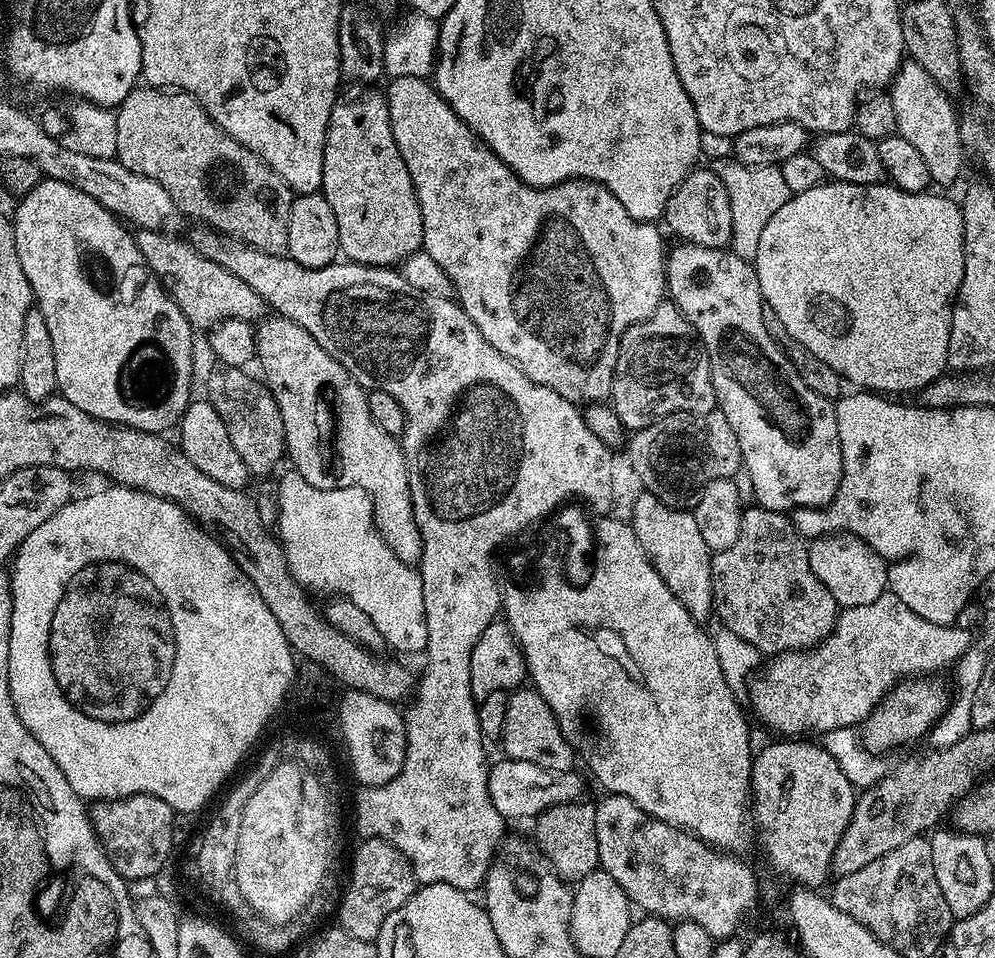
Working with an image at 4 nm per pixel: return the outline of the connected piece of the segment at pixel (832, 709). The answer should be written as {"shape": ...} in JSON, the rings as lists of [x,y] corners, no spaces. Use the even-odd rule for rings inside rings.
{"shape":[[[886,590],[872,603],[841,609],[831,635],[815,647],[773,655],[749,681],[748,704],[762,723],[782,736],[800,736],[806,731],[827,734],[834,729],[853,727],[867,719],[901,680],[930,676],[950,664],[955,665],[973,643],[971,629],[927,622],[898,598],[894,590]]]}

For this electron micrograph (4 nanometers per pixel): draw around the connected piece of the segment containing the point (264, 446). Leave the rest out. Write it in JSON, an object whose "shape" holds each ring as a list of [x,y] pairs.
{"shape":[[[217,367],[217,372],[208,376],[208,403],[218,410],[218,418],[226,422],[226,434],[230,434],[230,443],[238,450],[238,458],[246,462],[253,477],[264,476],[276,468],[276,463],[286,456],[284,446],[284,427],[282,414],[276,405],[276,399],[267,384],[256,380],[244,368]]]}

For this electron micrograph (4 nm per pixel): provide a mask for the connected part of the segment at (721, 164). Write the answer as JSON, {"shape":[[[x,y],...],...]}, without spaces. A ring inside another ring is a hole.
{"shape":[[[734,158],[715,161],[714,170],[718,178],[722,178],[722,186],[726,186],[726,194],[730,194],[730,214],[732,222],[731,251],[742,259],[755,261],[760,247],[758,241],[762,239],[762,230],[766,230],[766,222],[786,206],[790,195],[786,186],[786,178],[782,178],[779,167],[776,166],[746,166],[739,164]]]}

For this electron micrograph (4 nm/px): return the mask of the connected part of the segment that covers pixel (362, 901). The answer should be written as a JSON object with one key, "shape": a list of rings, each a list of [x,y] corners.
{"shape":[[[364,838],[359,842],[356,857],[350,860],[348,889],[340,904],[338,924],[354,938],[374,942],[382,930],[382,922],[386,922],[394,910],[398,910],[416,893],[418,881],[412,863],[390,842],[379,838]]]}

